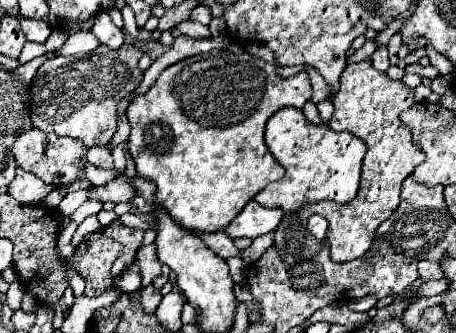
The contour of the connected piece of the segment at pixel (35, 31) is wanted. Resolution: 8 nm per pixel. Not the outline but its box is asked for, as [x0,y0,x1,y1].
[18,17,52,43]

